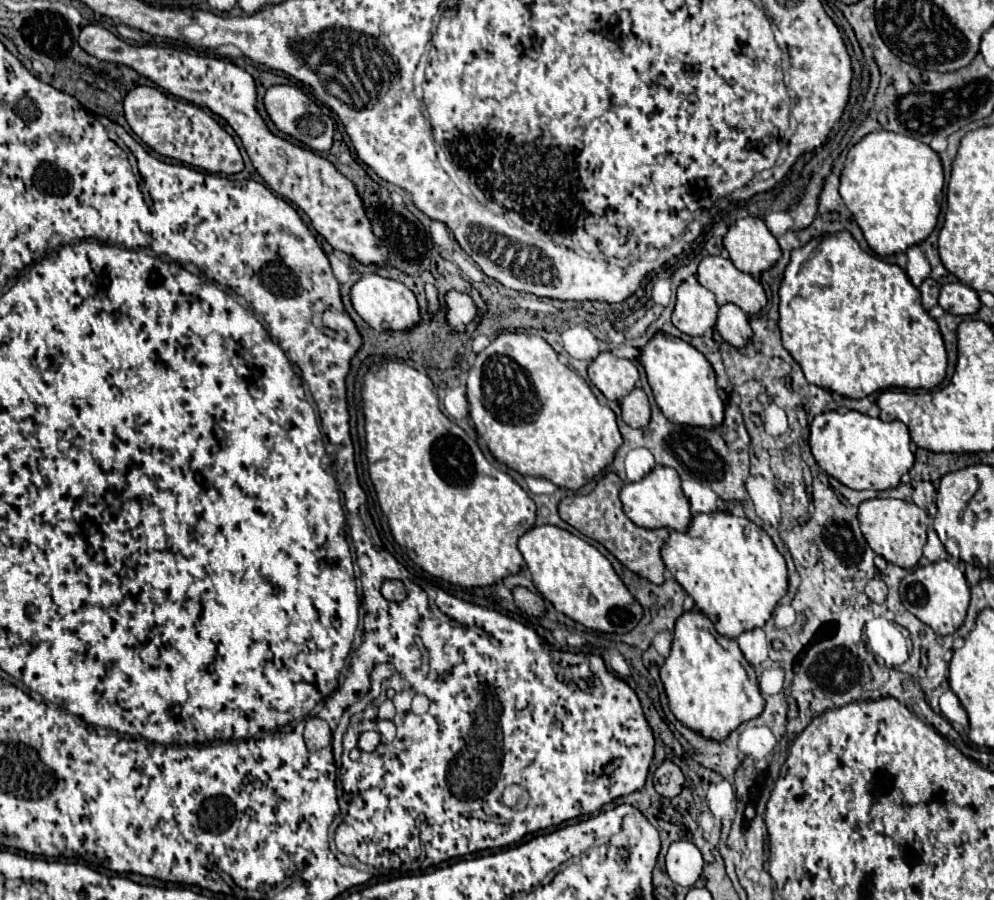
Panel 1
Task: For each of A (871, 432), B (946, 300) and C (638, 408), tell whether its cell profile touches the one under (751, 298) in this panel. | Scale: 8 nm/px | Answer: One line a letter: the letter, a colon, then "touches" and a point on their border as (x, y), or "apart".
A: apart
B: apart
C: apart

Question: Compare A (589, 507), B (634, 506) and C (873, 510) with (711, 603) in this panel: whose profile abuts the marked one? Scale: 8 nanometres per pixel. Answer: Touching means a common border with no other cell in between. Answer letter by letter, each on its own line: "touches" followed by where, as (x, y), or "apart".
A: touches (661, 554)
B: touches (686, 529)
C: apart

